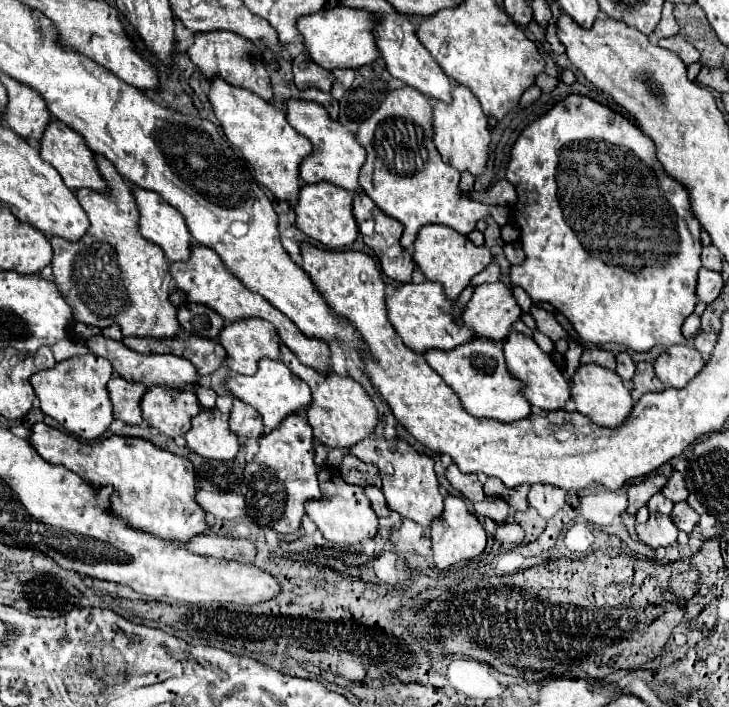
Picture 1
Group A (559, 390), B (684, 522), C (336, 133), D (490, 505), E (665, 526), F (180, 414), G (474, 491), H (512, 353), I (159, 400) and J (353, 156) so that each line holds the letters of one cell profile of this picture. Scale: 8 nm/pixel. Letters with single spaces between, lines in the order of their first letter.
A H
B
C J
D
E
F I
G

